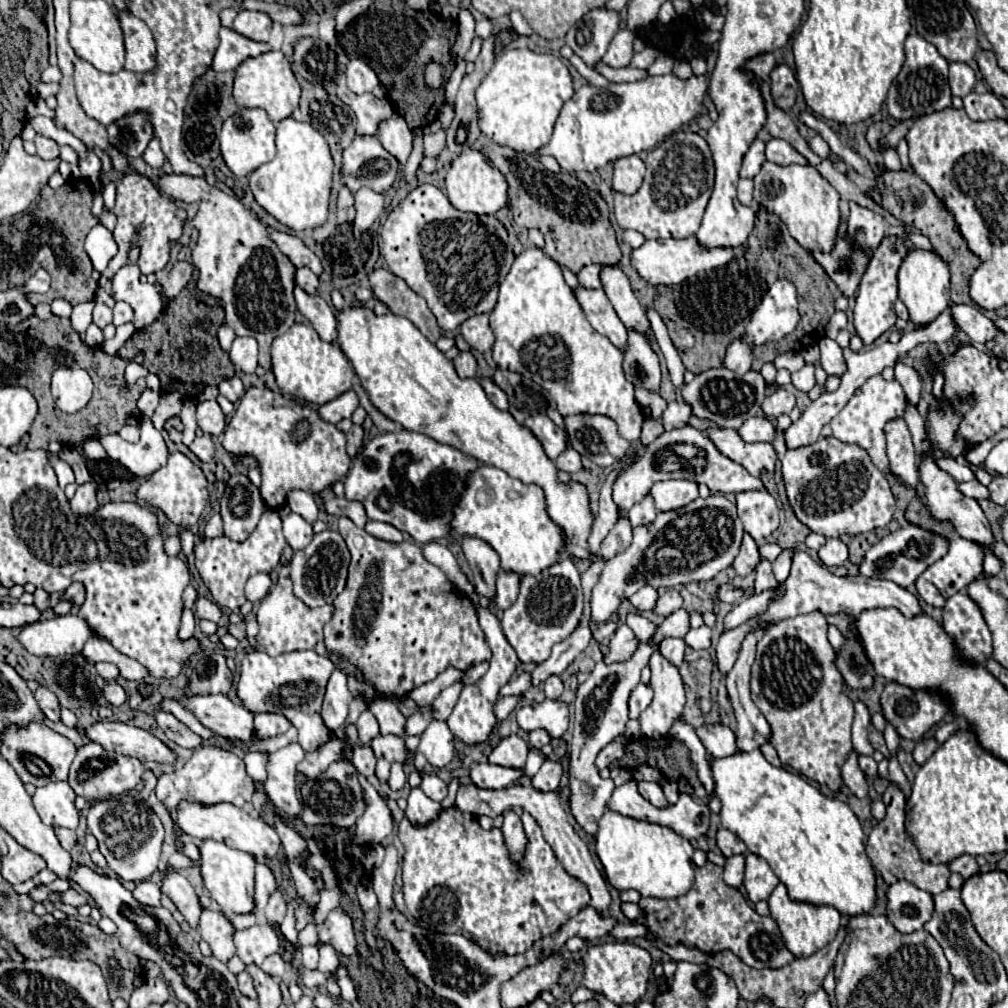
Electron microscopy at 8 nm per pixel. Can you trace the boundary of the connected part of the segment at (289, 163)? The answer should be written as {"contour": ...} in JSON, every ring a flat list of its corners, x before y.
{"contour":[[283,119,277,123,277,155,249,175,257,203,293,231,311,231,327,223,333,187,333,157,325,137,309,123]]}

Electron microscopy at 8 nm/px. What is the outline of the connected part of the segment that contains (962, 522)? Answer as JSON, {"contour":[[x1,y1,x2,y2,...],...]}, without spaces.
{"contour":[[929,457,921,459,919,463,919,473,921,473,921,483,925,485,925,503,931,511,931,515,939,521,951,521,953,527,957,529,957,533,973,543,979,543,987,553,993,553,993,545,997,543,993,533,991,533,991,525,983,515,983,509,979,507,979,503,971,497,965,497,963,493,959,493,957,483,951,475,947,475,945,471,941,471]]}

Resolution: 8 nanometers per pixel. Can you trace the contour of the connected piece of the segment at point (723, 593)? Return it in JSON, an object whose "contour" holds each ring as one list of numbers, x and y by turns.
{"contour":[[725,583,725,585,719,585,717,587,717,593,715,595,717,595,717,599,721,603,735,603,735,601,741,599,743,591,737,589,737,587,733,587,733,585,729,585,729,583]]}

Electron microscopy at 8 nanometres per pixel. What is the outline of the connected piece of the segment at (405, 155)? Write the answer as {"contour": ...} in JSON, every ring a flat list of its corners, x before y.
{"contour":[[393,115,387,123,383,123,383,127,379,127,377,139,399,161,401,167,407,163,413,143,411,143,411,129,407,127,401,115]]}

